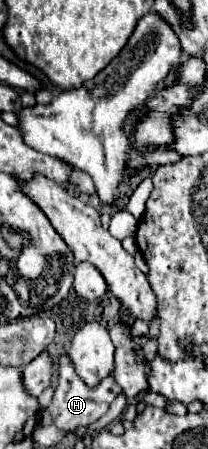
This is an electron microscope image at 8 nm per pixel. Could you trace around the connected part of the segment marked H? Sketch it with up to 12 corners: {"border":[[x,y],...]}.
{"border":[[70,356],[58,360],[48,406],[54,426],[72,432],[104,416],[122,392],[114,376],[88,386]]}

